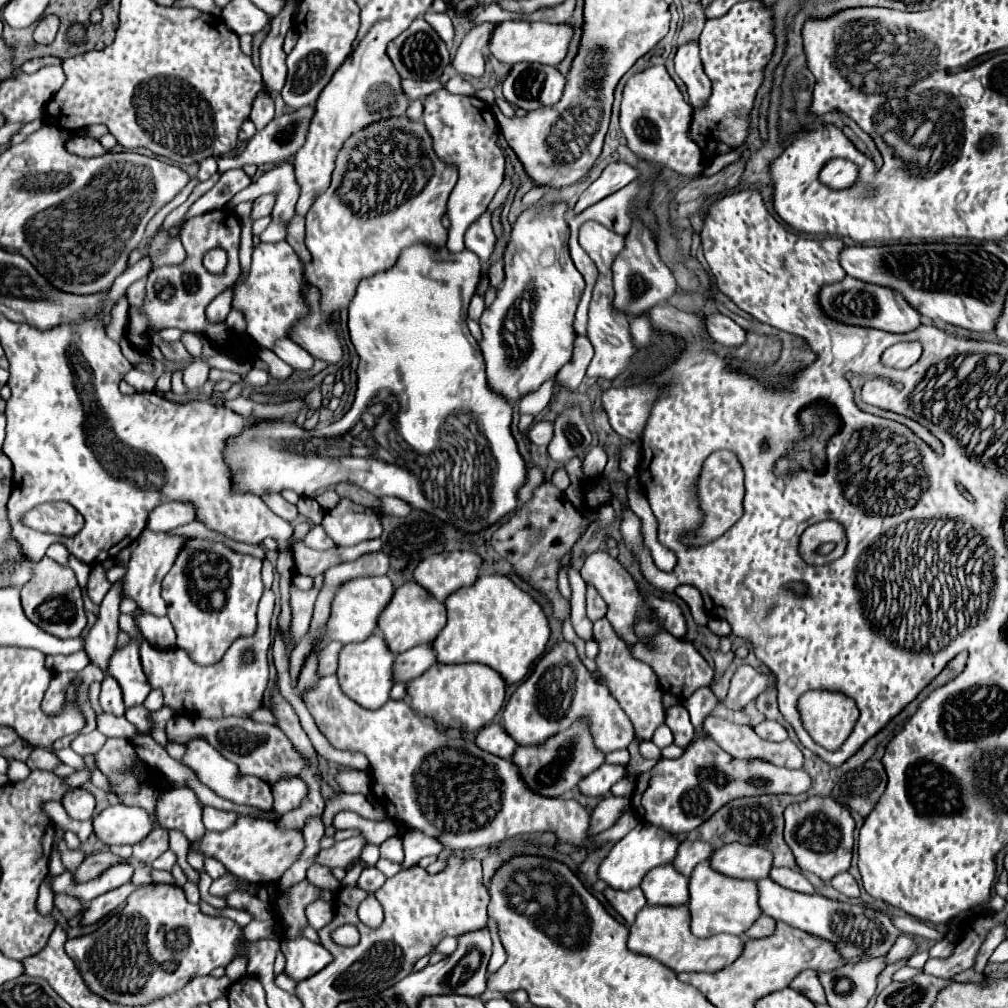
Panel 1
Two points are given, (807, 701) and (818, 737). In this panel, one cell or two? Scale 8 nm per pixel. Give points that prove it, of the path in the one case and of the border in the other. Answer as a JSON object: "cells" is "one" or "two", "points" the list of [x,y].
{"cells":"one","points":[[818,725]]}

